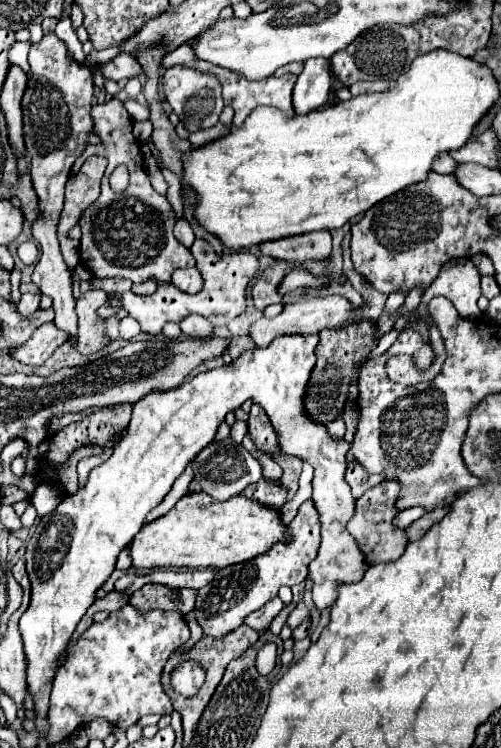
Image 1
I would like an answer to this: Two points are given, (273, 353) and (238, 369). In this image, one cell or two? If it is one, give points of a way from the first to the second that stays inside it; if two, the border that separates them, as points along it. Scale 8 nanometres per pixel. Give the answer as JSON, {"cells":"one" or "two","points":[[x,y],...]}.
{"cells":"one","points":[[242,369]]}

